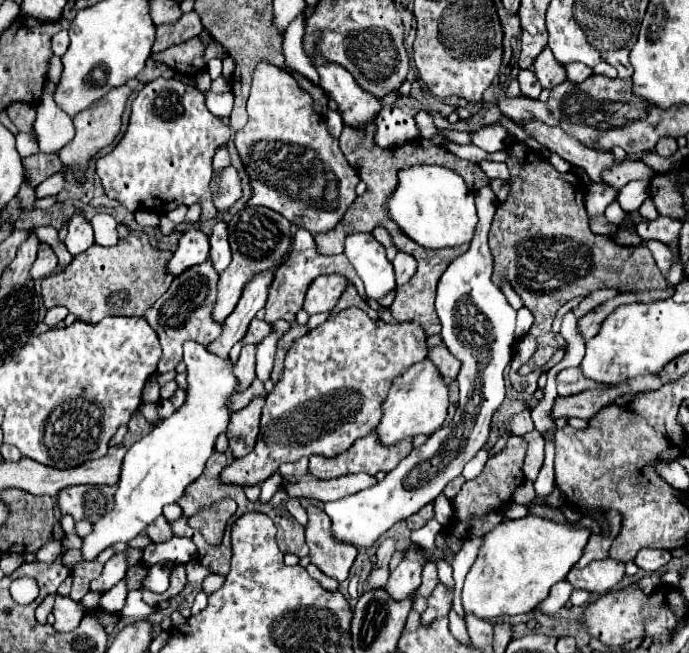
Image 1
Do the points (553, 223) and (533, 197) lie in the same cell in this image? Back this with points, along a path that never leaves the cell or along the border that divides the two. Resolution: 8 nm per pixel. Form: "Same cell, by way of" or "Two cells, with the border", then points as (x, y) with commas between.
Same cell, by way of (551, 227)

